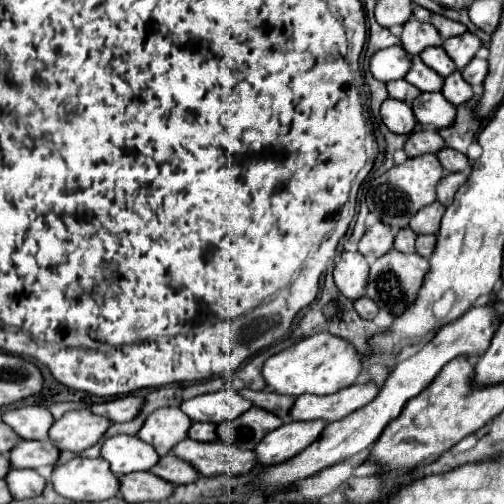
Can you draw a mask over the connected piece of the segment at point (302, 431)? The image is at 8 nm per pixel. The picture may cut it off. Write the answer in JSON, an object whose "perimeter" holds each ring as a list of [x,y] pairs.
{"perimeter":[[[325,420],[285,422],[277,430],[269,432],[255,448],[259,464],[273,466],[273,464],[283,464],[291,460],[293,456],[297,456],[301,450],[305,450],[309,444],[313,444],[321,436],[325,424],[327,424]]]}

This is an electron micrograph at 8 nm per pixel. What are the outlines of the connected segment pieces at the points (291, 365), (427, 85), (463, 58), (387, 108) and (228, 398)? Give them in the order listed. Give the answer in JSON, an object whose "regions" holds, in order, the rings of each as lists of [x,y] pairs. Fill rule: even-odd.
{"regions":[[[[313,334],[301,342],[289,346],[287,350],[271,356],[263,366],[263,378],[267,386],[277,394],[301,396],[301,394],[335,394],[357,382],[363,370],[363,356],[357,348],[331,334]]],[[[413,56],[413,68],[409,70],[409,74],[405,76],[409,80],[409,84],[417,86],[421,92],[441,92],[443,88],[443,78],[433,72],[431,68],[427,68],[419,56]]],[[[465,32],[461,36],[453,36],[453,38],[447,38],[443,42],[443,48],[445,52],[449,54],[449,58],[457,64],[457,68],[465,68],[477,54],[477,50],[481,48],[481,38],[473,32]]],[[[393,98],[383,102],[381,118],[383,118],[385,126],[395,134],[411,134],[417,124],[417,120],[411,112],[411,106],[401,100],[393,100]]],[[[229,386],[213,392],[213,394],[203,394],[203,396],[195,396],[187,402],[181,404],[181,410],[193,420],[193,422],[213,422],[213,424],[221,424],[221,422],[229,422],[235,420],[237,416],[241,416],[243,412],[247,412],[253,404],[249,400],[245,400],[243,396],[239,396],[235,390],[231,390]]]]}

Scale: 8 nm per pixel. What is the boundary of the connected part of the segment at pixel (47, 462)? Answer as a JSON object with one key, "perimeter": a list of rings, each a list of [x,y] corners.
{"perimeter":[[[21,440],[7,456],[13,468],[39,468],[55,466],[59,460],[59,450],[51,444],[51,440]]]}

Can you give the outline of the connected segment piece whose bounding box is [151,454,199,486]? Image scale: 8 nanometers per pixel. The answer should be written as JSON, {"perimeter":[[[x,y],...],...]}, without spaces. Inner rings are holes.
{"perimeter":[[[171,454],[163,456],[159,460],[159,464],[155,468],[151,468],[151,472],[161,476],[163,480],[167,480],[171,484],[177,484],[177,486],[179,484],[191,484],[199,476],[195,472],[195,468],[191,468],[191,464],[187,464],[185,460],[179,460],[177,456],[171,456]]]}

